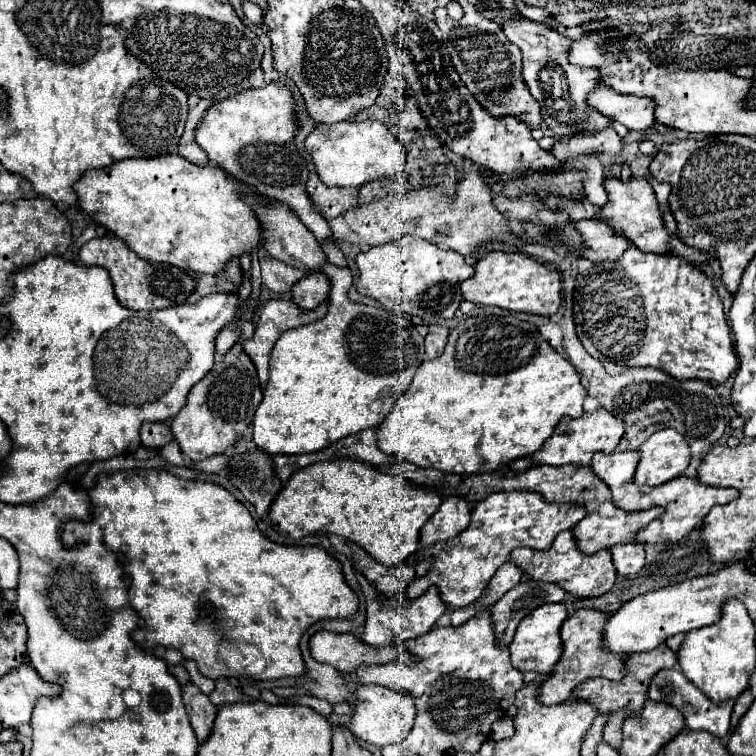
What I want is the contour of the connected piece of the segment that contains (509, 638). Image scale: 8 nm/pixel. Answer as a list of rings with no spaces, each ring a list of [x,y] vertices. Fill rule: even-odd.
[[[523,580],[513,590],[509,590],[493,608],[493,630],[497,636],[497,644],[509,646],[513,642],[513,634],[517,630],[517,624],[531,614],[537,606],[547,602],[561,602],[565,596],[565,590],[557,584],[539,582],[539,580]]]

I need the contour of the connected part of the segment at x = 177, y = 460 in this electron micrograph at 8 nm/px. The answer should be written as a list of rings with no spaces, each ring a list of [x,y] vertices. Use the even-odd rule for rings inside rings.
[[[171,442],[171,444],[163,446],[163,448],[159,450],[159,454],[161,454],[169,464],[175,464],[175,466],[183,466],[183,464],[185,464],[183,454],[181,454],[181,450],[179,450],[179,444],[177,444],[177,442]]]

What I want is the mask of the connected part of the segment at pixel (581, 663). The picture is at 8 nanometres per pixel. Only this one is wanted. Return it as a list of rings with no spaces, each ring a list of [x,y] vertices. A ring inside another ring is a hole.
[[[577,610],[575,616],[567,618],[561,626],[561,640],[563,640],[563,656],[559,658],[557,666],[551,672],[551,678],[539,684],[539,702],[545,706],[557,704],[557,702],[567,702],[571,698],[571,692],[585,682],[587,678],[607,678],[607,680],[621,680],[623,678],[623,660],[605,654],[601,646],[601,636],[603,636],[603,626],[607,622],[607,616],[595,610]]]

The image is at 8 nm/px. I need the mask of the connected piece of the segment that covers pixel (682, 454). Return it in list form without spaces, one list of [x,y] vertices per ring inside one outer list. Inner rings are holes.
[[[657,430],[639,448],[639,464],[633,480],[639,486],[665,484],[681,476],[681,472],[689,466],[689,460],[689,444],[677,430]]]

